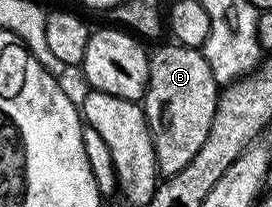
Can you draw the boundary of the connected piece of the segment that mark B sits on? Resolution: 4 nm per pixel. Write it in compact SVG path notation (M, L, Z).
M175 41L169 44L169 47L160 47L151 52L148 60L148 88L142 100L143 106L148 109L164 107L161 111L153 110L150 115L156 169L164 177L186 169L186 165L194 161L194 153L202 149L210 133L216 102L220 100L221 93L203 50L182 47Z

